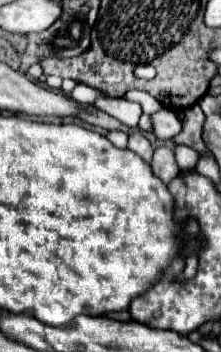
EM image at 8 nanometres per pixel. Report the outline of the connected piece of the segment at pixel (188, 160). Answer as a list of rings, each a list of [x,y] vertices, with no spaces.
[[[178,145],[178,147],[174,149],[174,155],[176,155],[176,163],[178,163],[180,171],[190,171],[190,169],[196,165],[198,157],[200,157],[194,149],[184,147],[184,145]]]

